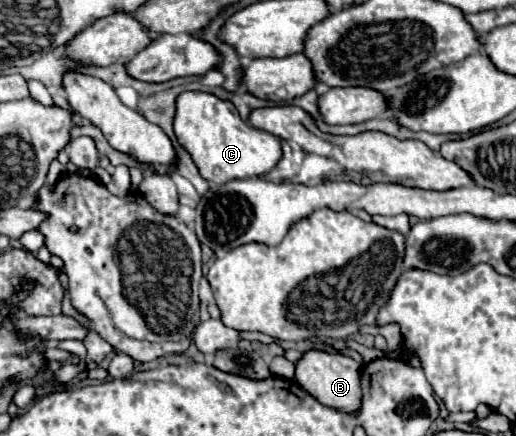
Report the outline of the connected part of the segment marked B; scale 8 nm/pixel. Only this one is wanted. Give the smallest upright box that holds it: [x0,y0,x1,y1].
[295,350,363,414]

